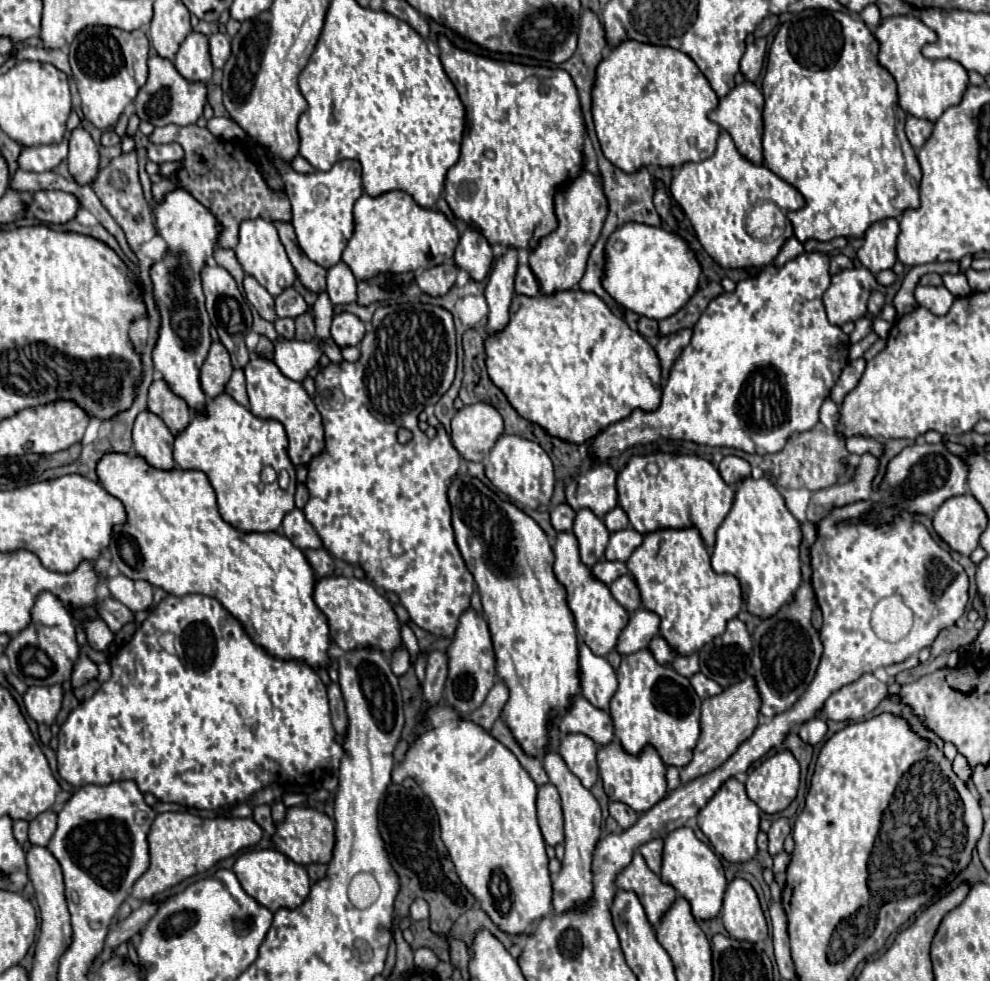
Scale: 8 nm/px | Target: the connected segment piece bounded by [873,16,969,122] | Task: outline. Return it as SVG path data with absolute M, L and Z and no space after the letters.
M915 16L881 18L873 36L879 42L877 62L885 70L889 70L889 74L895 78L899 92L899 106L907 114L935 122L949 106L961 102L961 94L969 84L967 70L955 60L927 60L921 54L921 48L927 42L935 42L937 34L933 34L933 30L927 28L919 18Z

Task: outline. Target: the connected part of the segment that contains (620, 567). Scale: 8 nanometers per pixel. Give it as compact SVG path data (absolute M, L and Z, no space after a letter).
M603 560L603 562L597 562L591 568L591 572L593 572L593 576L599 582L603 582L603 584L609 586L613 580L617 580L623 574L627 574L627 566L623 562L607 562L607 560Z

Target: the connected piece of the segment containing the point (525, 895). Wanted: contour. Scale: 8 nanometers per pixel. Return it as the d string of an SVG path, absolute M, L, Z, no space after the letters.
M435 706L427 712L427 722L417 728L417 740L413 742L413 748L409 748L405 760L395 766L391 782L401 784L407 776L411 776L433 802L441 824L441 840L449 850L459 880L469 894L477 898L481 910L499 930L509 936L525 936L529 926L553 912L553 886L547 868L545 840L537 824L537 786L501 742L477 724L461 720L453 708Z

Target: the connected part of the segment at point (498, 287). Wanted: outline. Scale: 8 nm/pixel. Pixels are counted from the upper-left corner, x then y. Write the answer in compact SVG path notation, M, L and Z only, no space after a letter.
M509 248L505 256L497 258L487 288L485 300L489 304L489 318L487 318L487 334L499 332L509 324L509 308L513 302L513 278L517 270L517 250Z

